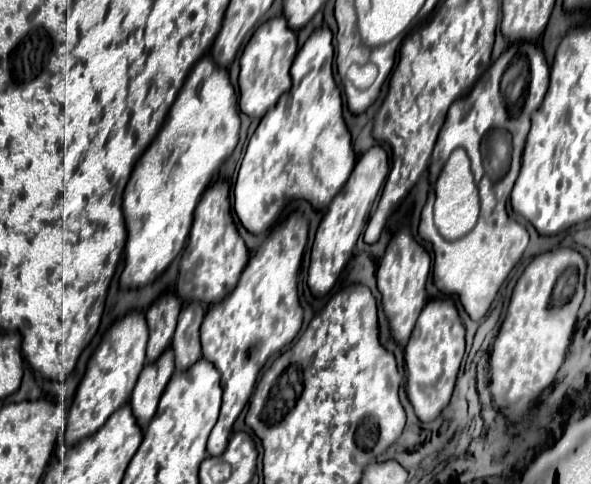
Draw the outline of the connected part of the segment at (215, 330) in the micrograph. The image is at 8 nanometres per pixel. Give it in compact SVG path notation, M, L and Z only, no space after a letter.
M299 212L281 222L249 260L237 288L225 300L213 304L205 314L201 324L203 358L219 370L223 388L221 416L207 442L207 452L211 456L221 456L225 452L233 422L249 402L257 376L269 356L291 344L301 330L303 308L297 296L297 274L307 246L307 232L309 224Z

